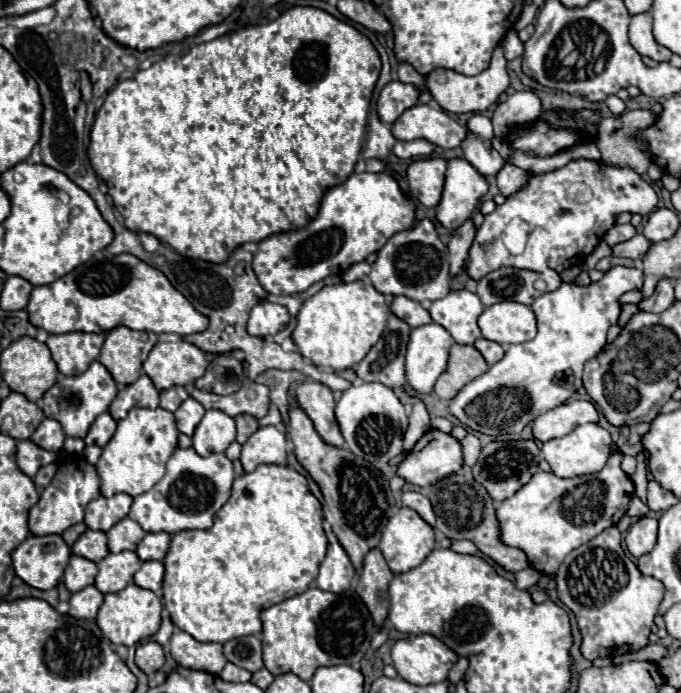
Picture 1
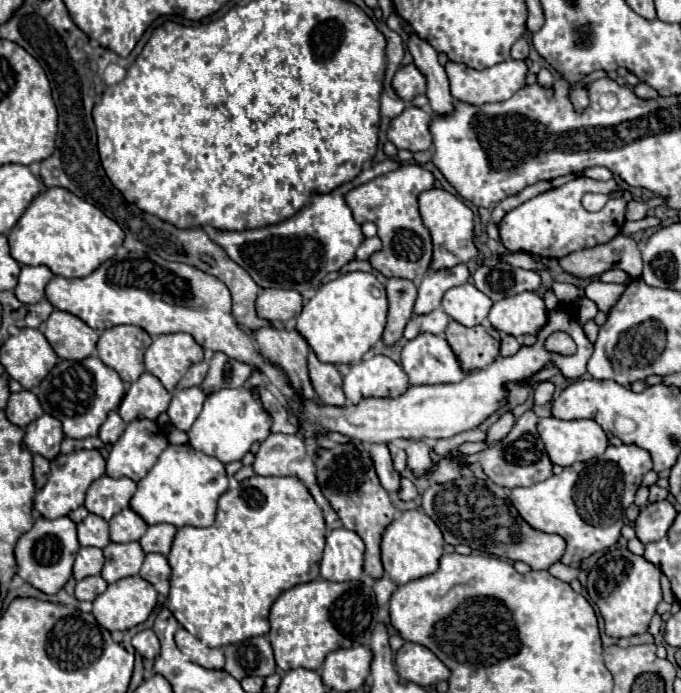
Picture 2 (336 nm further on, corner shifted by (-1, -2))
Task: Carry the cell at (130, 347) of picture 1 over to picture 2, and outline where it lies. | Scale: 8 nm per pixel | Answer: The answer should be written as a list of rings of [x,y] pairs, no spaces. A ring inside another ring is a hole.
[[[117,325],[105,329],[97,341],[99,359],[115,369],[119,377],[127,383],[135,383],[145,371],[143,353],[145,345],[151,343],[151,337],[137,325]]]

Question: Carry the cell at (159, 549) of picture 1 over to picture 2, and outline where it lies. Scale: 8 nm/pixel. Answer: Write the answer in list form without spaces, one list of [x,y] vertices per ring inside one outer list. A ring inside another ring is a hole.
[[[157,523],[151,525],[147,529],[147,533],[141,537],[141,547],[145,553],[161,553],[161,555],[169,555],[171,549],[171,541],[175,537],[177,529],[169,523]]]

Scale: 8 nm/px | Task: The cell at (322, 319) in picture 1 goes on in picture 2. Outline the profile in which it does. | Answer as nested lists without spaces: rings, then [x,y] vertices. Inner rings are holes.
[[[351,271],[325,283],[297,317],[297,331],[325,363],[357,363],[381,339],[387,321],[385,285],[373,275]]]

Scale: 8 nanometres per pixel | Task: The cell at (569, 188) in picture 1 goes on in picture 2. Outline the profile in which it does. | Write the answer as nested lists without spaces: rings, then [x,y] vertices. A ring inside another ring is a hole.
[[[587,177],[573,179],[557,189],[549,189],[549,191],[521,203],[513,211],[509,211],[499,225],[501,243],[509,251],[529,251],[529,253],[535,253],[541,257],[559,257],[565,249],[569,255],[569,253],[585,249],[585,247],[595,247],[599,243],[607,243],[621,231],[621,227],[625,223],[625,207],[631,199],[633,199],[631,193],[625,189],[619,189],[619,183],[615,179],[611,179],[611,181],[593,181]],[[619,191],[621,191],[621,195],[607,199],[607,205],[597,213],[589,213],[581,205],[581,197],[585,193],[611,195],[611,193],[619,193]]]

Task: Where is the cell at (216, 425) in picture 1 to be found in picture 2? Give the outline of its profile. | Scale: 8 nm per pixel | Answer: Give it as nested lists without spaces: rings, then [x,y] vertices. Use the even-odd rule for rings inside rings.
[[[243,385],[237,389],[221,389],[207,395],[203,403],[201,415],[195,419],[189,429],[189,445],[209,457],[219,459],[223,465],[231,461],[241,461],[243,455],[251,449],[253,443],[263,443],[271,433],[269,413],[261,407],[261,401],[251,391],[251,387]]]

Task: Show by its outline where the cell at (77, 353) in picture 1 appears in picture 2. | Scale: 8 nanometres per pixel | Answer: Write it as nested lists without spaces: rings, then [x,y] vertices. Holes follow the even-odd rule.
[[[55,309],[45,321],[43,333],[61,359],[85,359],[95,355],[99,333],[77,315]]]

